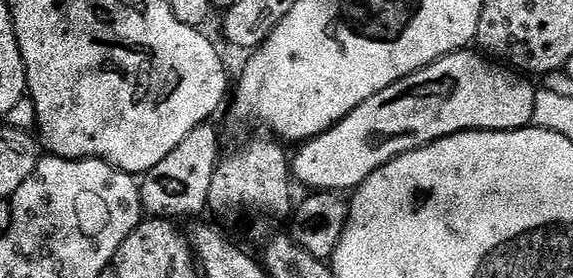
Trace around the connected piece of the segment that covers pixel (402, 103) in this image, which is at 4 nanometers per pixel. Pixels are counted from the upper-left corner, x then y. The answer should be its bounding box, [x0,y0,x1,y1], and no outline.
[293,48,536,191]

